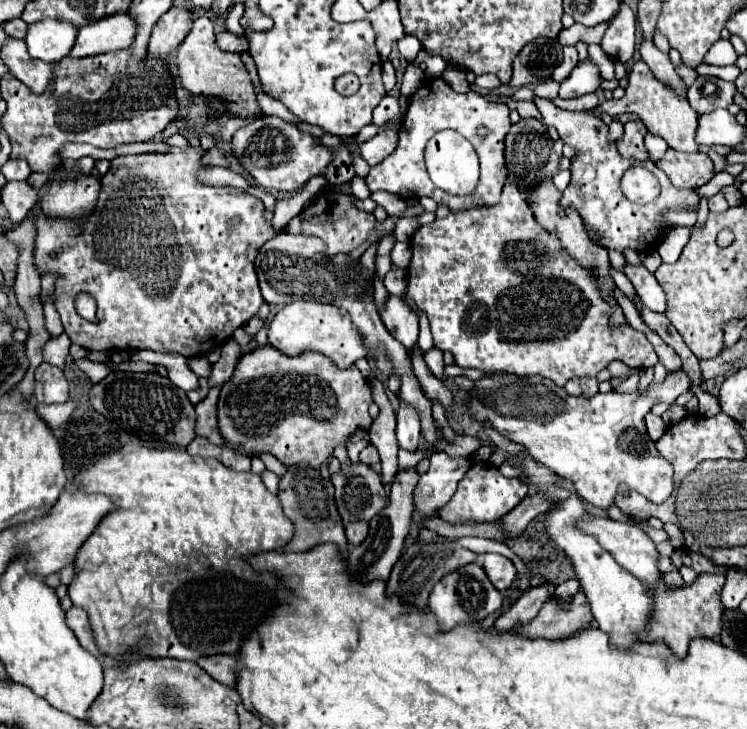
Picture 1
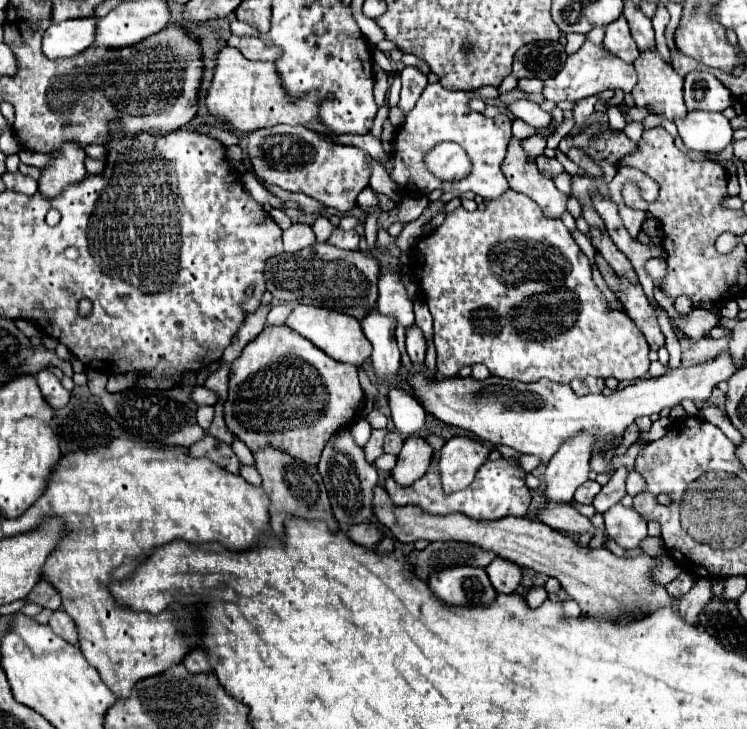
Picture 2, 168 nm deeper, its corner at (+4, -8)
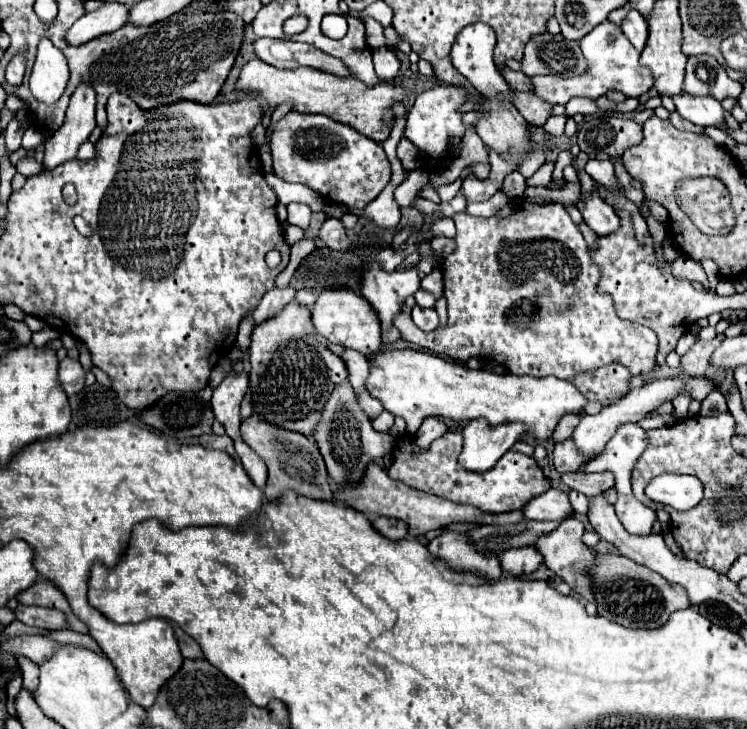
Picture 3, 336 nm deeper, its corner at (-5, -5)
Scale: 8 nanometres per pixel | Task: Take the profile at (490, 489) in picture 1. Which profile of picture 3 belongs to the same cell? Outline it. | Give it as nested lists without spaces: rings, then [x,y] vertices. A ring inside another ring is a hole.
[[[446,432],[442,438],[438,438],[436,442],[432,442],[432,446],[428,448],[428,452],[416,450],[414,436],[406,434],[406,440],[402,440],[404,436],[398,436],[396,446],[394,446],[394,462],[388,468],[388,476],[394,480],[404,482],[406,486],[414,488],[414,490],[422,490],[428,494],[436,494],[440,498],[458,502],[458,504],[472,504],[476,508],[480,508],[482,512],[512,512],[512,510],[520,510],[524,508],[524,504],[528,504],[532,498],[544,494],[550,484],[546,480],[546,476],[542,474],[542,470],[538,468],[538,464],[522,454],[522,452],[514,452],[508,450],[492,470],[484,472],[484,474],[472,474],[468,470],[464,470],[458,464],[458,454],[462,450],[462,438],[458,432]]]

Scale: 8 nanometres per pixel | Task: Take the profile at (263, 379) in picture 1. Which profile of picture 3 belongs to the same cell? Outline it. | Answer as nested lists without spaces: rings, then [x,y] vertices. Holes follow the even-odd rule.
[[[296,300],[284,306],[272,322],[254,328],[248,362],[254,414],[272,426],[300,432],[306,438],[314,438],[334,386],[348,382],[344,360],[328,348],[328,342],[318,332],[314,332],[310,310]]]

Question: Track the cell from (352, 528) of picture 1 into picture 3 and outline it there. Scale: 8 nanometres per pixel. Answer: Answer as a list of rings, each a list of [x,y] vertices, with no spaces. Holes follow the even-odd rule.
[[[378,516],[378,518],[374,518],[372,526],[378,534],[384,534],[388,540],[400,540],[400,538],[408,536],[406,522],[400,522],[400,520],[394,520],[394,518]]]

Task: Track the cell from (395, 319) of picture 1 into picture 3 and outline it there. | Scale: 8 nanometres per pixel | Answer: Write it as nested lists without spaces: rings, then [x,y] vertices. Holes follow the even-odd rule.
[[[422,288],[414,294],[414,300],[416,300],[416,304],[418,304],[420,308],[434,308],[434,304],[436,304],[434,296],[432,296],[432,294],[428,294],[428,292],[426,292],[426,290],[422,290]]]

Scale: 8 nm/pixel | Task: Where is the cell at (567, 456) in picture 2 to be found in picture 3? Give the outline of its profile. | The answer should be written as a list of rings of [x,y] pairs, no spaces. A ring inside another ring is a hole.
[[[674,376],[674,378],[662,378],[662,380],[654,380],[646,386],[640,386],[640,388],[634,388],[632,392],[628,392],[618,404],[612,404],[612,406],[604,406],[598,414],[590,416],[590,414],[584,414],[578,422],[578,426],[574,428],[574,434],[572,434],[572,440],[578,448],[578,452],[586,458],[586,462],[580,466],[578,472],[582,472],[582,468],[596,456],[600,454],[600,450],[604,450],[604,446],[608,444],[608,440],[616,434],[616,430],[622,426],[622,424],[628,424],[628,422],[638,422],[642,420],[646,414],[650,414],[656,406],[664,404],[664,402],[670,402],[680,390],[688,390],[690,396],[694,400],[704,400],[712,390],[714,390],[714,382],[712,380],[706,380],[706,378],[690,378],[690,376]]]

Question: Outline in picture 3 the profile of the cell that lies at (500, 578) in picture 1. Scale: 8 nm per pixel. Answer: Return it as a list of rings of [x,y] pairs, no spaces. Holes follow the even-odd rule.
[[[532,546],[524,548],[510,548],[500,558],[504,578],[518,578],[518,576],[530,576],[536,572],[536,568],[542,564],[542,556]]]

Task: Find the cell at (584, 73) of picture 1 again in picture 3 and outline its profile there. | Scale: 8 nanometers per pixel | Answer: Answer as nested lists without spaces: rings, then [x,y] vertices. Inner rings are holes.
[[[608,20],[602,22],[600,26],[596,26],[596,30],[592,30],[592,34],[586,34],[580,40],[580,48],[582,48],[582,54],[586,58],[588,70],[580,76],[574,76],[574,78],[560,78],[560,76],[536,76],[536,78],[532,78],[534,92],[540,98],[544,98],[552,104],[566,104],[570,98],[576,98],[576,96],[586,96],[586,98],[596,100],[598,96],[606,94],[610,88],[620,90],[622,94],[626,94],[626,98],[630,98],[630,96],[638,98],[640,94],[644,94],[652,88],[652,76],[638,62],[640,52],[636,52],[634,46],[628,42],[628,38],[624,38],[622,30],[614,24],[610,24]]]

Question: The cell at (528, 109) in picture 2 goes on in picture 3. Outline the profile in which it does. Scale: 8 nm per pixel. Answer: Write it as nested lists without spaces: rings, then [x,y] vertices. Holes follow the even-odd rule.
[[[472,24],[472,26],[466,26],[462,30],[462,34],[456,38],[454,46],[452,46],[452,64],[456,66],[456,70],[460,74],[464,74],[470,84],[486,98],[490,100],[498,100],[498,102],[514,102],[516,98],[516,92],[506,84],[504,76],[498,74],[494,62],[492,62],[492,54],[494,54],[494,46],[496,46],[496,36],[494,36],[494,30],[490,26],[484,26],[484,24]]]

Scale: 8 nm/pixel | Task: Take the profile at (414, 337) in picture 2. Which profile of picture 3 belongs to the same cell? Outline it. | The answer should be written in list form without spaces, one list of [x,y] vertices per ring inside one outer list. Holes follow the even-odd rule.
[[[414,306],[412,308],[412,320],[414,324],[424,330],[424,332],[430,332],[438,326],[438,314],[434,308],[420,308],[420,306]]]

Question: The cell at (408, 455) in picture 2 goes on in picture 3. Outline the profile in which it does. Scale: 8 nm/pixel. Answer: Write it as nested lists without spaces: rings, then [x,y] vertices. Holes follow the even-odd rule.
[[[430,416],[430,418],[426,418],[426,420],[422,422],[422,426],[418,428],[418,432],[416,432],[416,444],[418,444],[420,450],[428,450],[430,444],[432,444],[436,438],[440,438],[442,434],[446,434],[446,432],[448,432],[448,426],[446,426],[442,420]]]

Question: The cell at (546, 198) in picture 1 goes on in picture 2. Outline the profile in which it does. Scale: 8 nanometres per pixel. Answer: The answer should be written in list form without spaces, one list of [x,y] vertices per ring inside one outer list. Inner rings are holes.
[[[511,137],[511,145],[507,145],[507,157],[503,159],[501,171],[507,177],[509,187],[531,197],[547,217],[563,215],[567,207],[567,195],[563,195],[551,179],[539,173],[535,161],[527,161],[521,141],[515,137]]]

